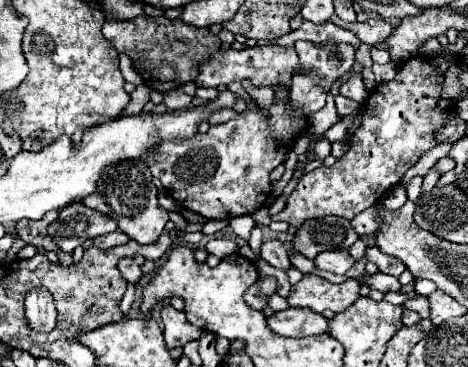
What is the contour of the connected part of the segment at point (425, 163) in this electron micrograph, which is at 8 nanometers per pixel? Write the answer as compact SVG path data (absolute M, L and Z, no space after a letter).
M438 144L427 153L425 153L419 161L412 166L404 175L398 186L405 188L406 184L415 176L424 177L429 169L441 158L448 156L452 144Z

